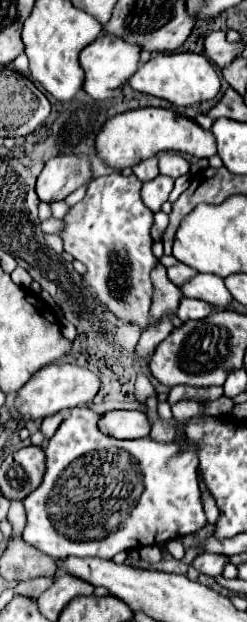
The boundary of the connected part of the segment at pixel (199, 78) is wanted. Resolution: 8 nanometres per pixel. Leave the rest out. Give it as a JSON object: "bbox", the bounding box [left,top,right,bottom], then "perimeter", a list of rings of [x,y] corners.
{"bbox":[129,52,221,106],"perimeter":[[[173,52],[173,54],[157,54],[147,64],[141,64],[139,70],[131,76],[129,86],[137,92],[163,98],[175,106],[191,106],[195,102],[215,98],[221,88],[221,82],[213,64],[203,54]]]}

